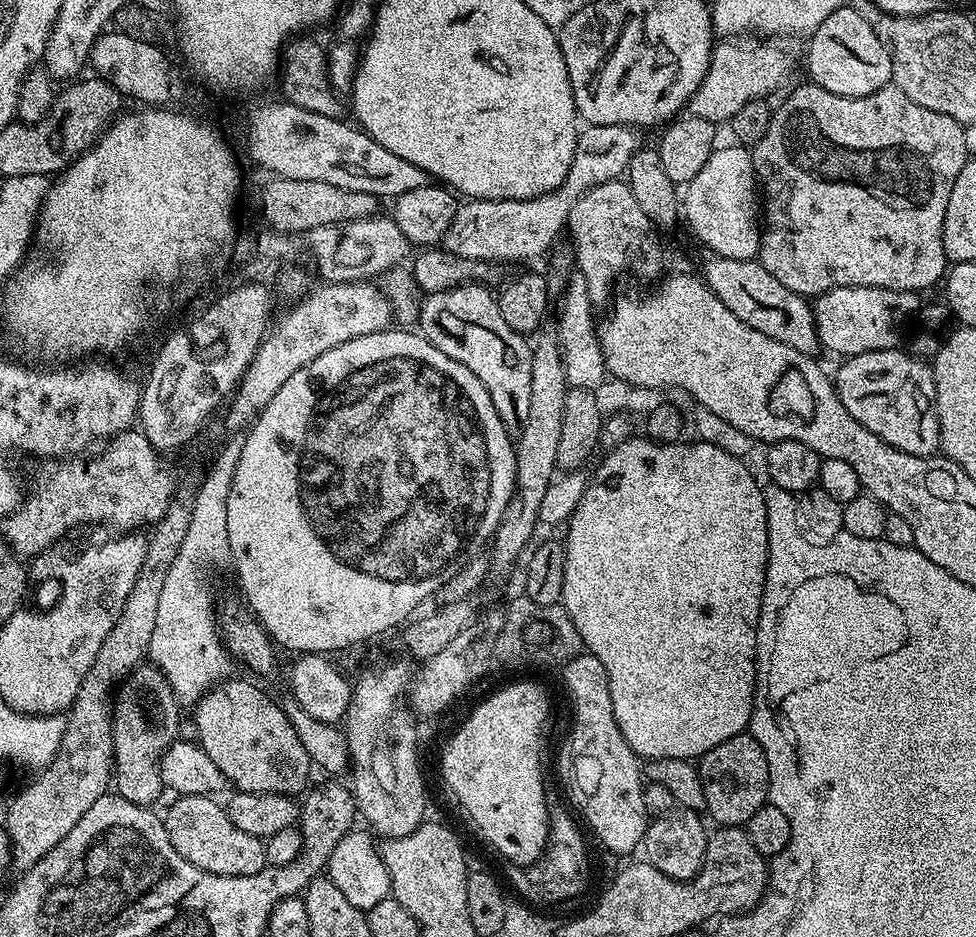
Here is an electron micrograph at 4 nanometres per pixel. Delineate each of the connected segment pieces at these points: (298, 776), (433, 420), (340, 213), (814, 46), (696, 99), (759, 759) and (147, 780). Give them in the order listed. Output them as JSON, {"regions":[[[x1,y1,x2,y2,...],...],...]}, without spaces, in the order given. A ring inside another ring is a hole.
{"regions":[[[236,679,217,684,196,701,195,739,210,754,233,789,283,796,303,793,309,787,308,775,314,772,314,765,298,734,294,734,290,718,286,718,283,707,275,704,258,685]],[[412,330,392,331,350,338,350,342,342,342,334,346,334,350,326,350,326,354,318,354,310,366,302,366,298,374,290,374,290,378,282,382,278,394,270,398,244,436,242,458,238,458,230,498,226,502,230,564,236,567,236,580,244,591,243,603,268,631,273,645,289,648,292,654,333,654,351,644,372,640,391,628,399,629,427,596,435,597,446,578,454,578,464,563,491,541,516,485,514,440,506,426,502,426,502,418,498,418,498,410,494,410,486,386,482,386,462,362,454,362,454,358,442,354,424,335,412,333]],[[272,178,260,192,260,212,269,229,285,234,303,234,318,226,354,222,377,215,378,199,374,194,344,190,320,181,294,181]],[[847,6,834,10,822,26,810,33,808,72,811,83,830,90,830,94,865,96,874,90,889,87,892,79,892,59,888,47,874,34,870,22],[812,40,812,41,811,41]],[[724,38,719,41,713,47,712,57,710,58,710,62,708,63,708,69,706,70,706,74,702,78,702,82,698,86,698,90,694,93,693,96,687,102,686,112,687,115,697,116,698,118,706,118,707,120,713,122,721,122,720,120,724,120,724,122,731,121,731,118,734,114,738,114,738,110,742,110,742,106,746,106,746,102,754,102,755,100,762,100,768,97,771,97,771,92,775,90,776,87,779,86,780,83,783,82,784,79,788,76,788,71,792,68,792,60,788,57,788,52,784,48,779,48,779,43,773,42,768,38]],[[747,731,739,732,734,738,726,738,726,742,718,742,705,756,699,757,700,781,704,787,707,815,712,815,717,825,720,826,744,826,749,818,768,799,768,767,766,766,766,754,762,746]],[[144,662,120,681,112,705,112,759,114,761,114,792,147,808,155,805,164,793,160,773,160,757,164,749,181,735,182,705,172,693,160,669]]]}

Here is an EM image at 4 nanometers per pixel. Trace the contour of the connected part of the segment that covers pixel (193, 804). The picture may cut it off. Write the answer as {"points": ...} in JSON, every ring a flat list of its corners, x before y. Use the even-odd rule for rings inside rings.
{"points":[[182,796,174,806,163,813,166,834,170,834,170,846,186,858,186,862,194,862,198,870,206,870,219,876,245,876,258,874,266,867,264,858,265,841,254,834,246,834,238,830,234,822,230,822,228,809,219,799,212,796]]}

